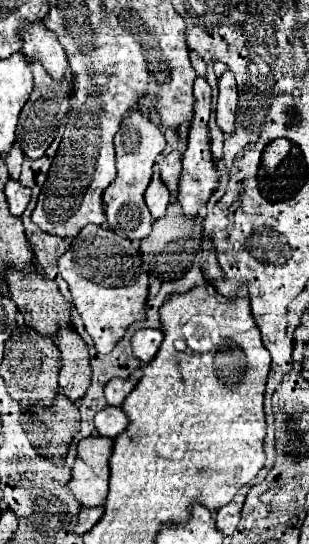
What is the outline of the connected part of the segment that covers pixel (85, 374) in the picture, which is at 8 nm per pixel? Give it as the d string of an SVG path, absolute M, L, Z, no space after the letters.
M60 326L54 336L54 342L60 350L62 360L58 372L60 392L70 400L80 400L80 396L84 396L86 388L90 386L88 344L70 326Z

